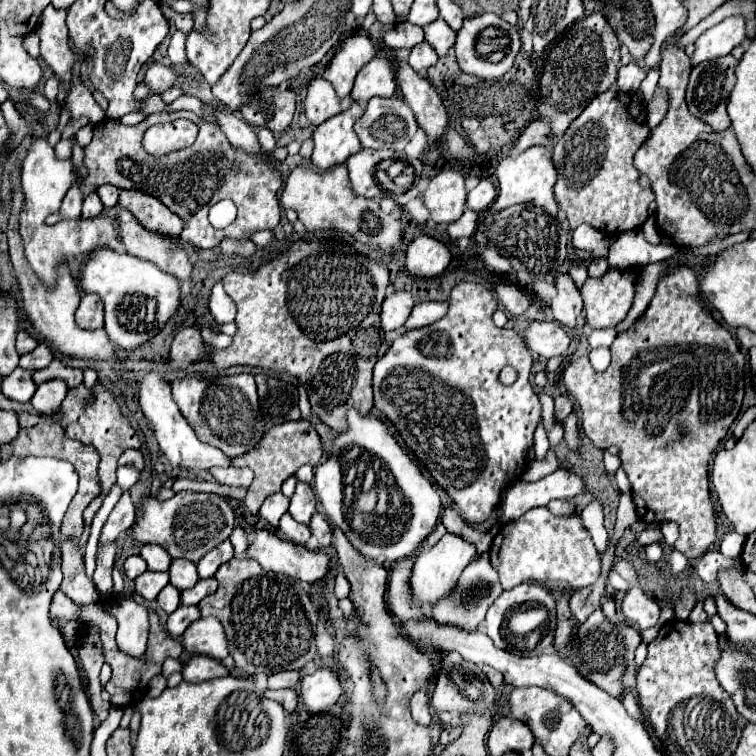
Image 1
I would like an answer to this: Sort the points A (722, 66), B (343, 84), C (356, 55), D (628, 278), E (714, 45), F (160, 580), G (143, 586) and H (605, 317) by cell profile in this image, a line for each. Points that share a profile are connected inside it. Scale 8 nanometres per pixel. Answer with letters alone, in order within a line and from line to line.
A
B C
D H
E
F G

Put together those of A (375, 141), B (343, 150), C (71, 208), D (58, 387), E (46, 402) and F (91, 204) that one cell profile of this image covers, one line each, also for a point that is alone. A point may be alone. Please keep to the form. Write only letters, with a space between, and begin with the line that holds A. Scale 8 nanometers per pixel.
A
B
C
D E
F

